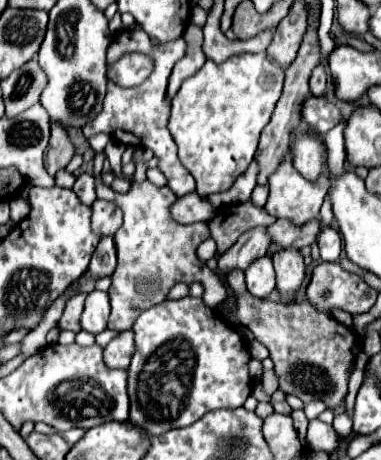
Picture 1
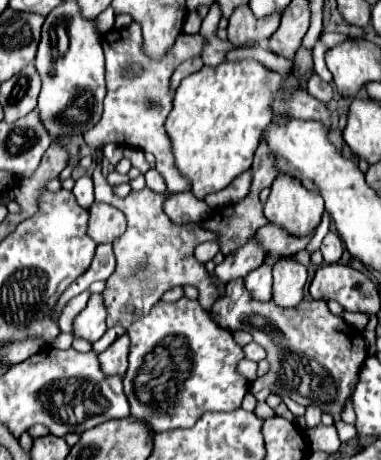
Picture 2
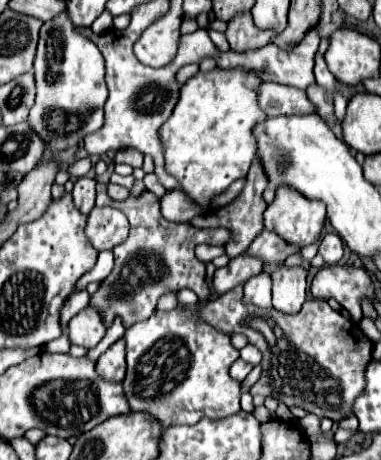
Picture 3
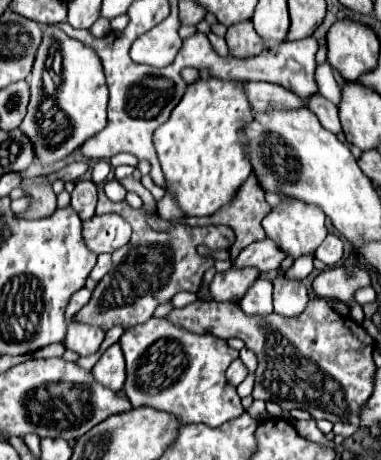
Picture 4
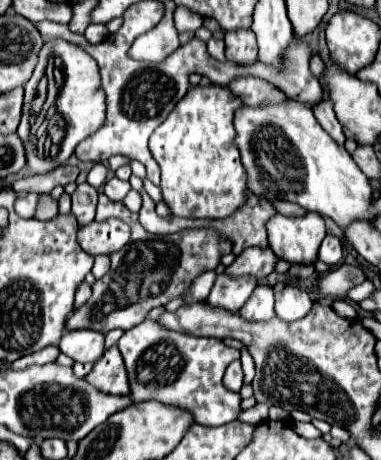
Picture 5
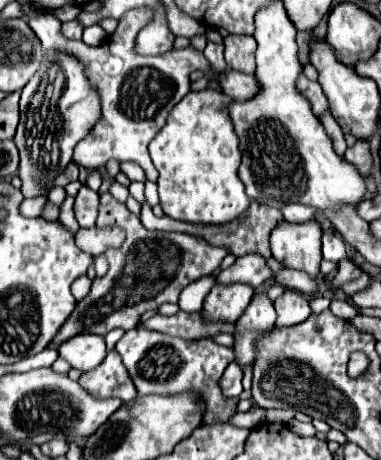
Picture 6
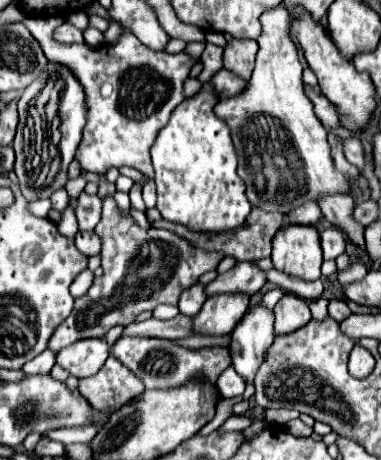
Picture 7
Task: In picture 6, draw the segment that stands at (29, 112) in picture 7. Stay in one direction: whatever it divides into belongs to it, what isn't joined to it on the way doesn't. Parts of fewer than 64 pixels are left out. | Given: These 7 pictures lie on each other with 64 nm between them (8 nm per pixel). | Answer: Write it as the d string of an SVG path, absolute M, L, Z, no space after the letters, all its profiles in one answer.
M44 52L38 72L22 90L20 124L14 136L16 146L20 148L18 176L22 178L22 194L26 198L48 194L48 184L70 164L74 146L98 120L100 96L88 80L86 66L66 52Z

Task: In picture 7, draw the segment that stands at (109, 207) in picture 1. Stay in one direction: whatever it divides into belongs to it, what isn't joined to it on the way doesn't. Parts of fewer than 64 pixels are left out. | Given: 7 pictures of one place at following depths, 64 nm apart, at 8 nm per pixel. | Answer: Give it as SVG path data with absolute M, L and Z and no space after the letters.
M78 232L76 234L76 248L80 252L84 252L86 256L96 256L96 254L100 254L102 240L96 232Z

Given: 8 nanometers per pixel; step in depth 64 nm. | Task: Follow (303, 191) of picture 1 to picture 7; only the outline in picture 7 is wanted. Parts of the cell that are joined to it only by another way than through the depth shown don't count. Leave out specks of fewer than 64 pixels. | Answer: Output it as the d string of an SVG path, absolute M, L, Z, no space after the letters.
M288 224L272 238L272 262L276 270L302 280L318 280L322 266L320 234L314 226Z

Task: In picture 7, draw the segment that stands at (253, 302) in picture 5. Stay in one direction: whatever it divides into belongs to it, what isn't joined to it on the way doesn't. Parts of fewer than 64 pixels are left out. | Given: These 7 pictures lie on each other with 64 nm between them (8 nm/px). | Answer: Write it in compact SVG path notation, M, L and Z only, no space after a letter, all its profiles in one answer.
M262 302L250 306L246 316L236 324L230 342L232 366L236 372L252 382L256 368L264 362L264 352L274 340L274 312Z

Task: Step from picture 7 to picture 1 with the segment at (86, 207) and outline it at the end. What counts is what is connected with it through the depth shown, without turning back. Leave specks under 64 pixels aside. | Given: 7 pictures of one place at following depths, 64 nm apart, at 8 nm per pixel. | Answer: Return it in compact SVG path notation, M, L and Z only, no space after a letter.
M80 174L78 178L76 178L76 184L74 184L74 188L72 188L76 194L78 194L78 198L84 202L84 204L92 204L94 200L96 200L96 186L94 186L94 176L92 174Z

